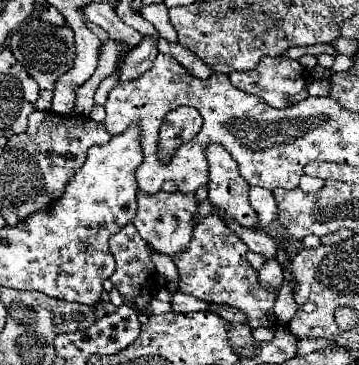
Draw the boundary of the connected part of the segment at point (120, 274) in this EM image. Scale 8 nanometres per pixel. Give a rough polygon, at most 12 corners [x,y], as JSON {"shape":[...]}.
{"shape":[[129,223],[111,235],[113,287],[125,305],[149,315],[155,267]]}

